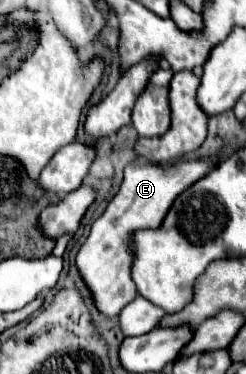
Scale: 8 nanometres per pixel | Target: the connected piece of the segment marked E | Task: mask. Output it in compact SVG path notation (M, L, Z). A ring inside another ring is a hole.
M203 158L193 160L185 164L147 164L147 162L135 162L125 168L125 178L119 186L119 192L111 198L105 212L93 222L91 232L83 246L79 248L75 256L77 270L87 284L95 308L107 316L113 318L119 314L127 302L131 302L137 296L135 284L129 276L131 268L131 246L129 236L137 228L155 228L163 220L163 214L171 208L171 202L179 196L179 192L187 190L193 182L203 178L207 174L217 158Z

